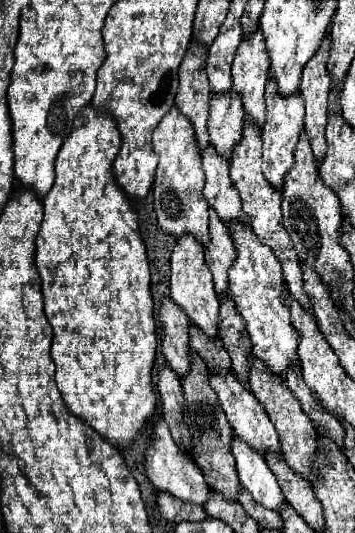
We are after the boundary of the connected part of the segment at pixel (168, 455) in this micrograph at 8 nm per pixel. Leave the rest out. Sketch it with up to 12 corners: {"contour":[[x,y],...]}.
{"contour":[[163,420],[145,454],[161,492],[205,506],[203,472],[173,442]]}

